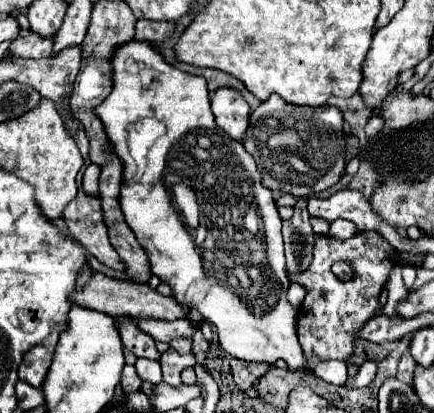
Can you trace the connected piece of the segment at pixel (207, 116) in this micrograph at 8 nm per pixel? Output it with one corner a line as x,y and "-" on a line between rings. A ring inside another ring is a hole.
128,41
120,45
112,59
112,91
100,103
98,117
104,123
108,139
116,147
116,155
130,167
130,151
128,151
128,125
142,117
160,119
166,125
166,135
160,137
152,149
148,151
148,167
142,177
134,177
134,173
124,171
122,189
120,189
120,207
128,227
134,231
138,243
148,253
152,263
152,273
166,281
174,297
196,309
206,321
216,325
220,347
238,359
254,361
254,363
270,363
286,361
290,369
308,369
320,379
342,385
348,379
346,363
318,363
318,359
306,361
302,355
302,347
296,337
296,311
286,299
290,279
286,275
286,259
284,259
284,243
282,243
282,219
278,215
278,207
272,197
272,189
262,185
262,173
256,167
252,155
244,149
244,145
236,139
224,137
218,133
218,125
214,121
210,109
210,93
206,87
206,79
198,75
190,75
180,71
178,67
164,61
164,55
150,41
-
180,175
182,183
188,183
200,205
200,227
196,231
188,229
184,221
178,217
178,211
172,203
170,183
176,183
174,177

